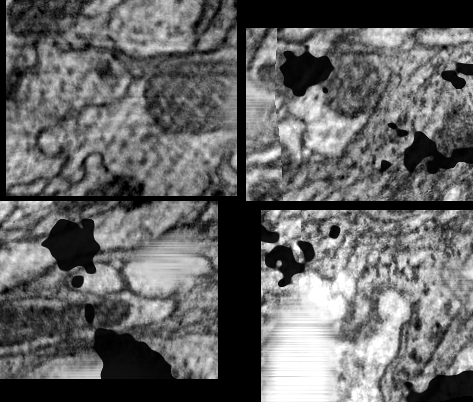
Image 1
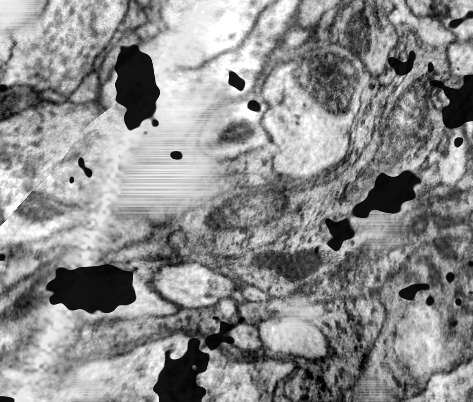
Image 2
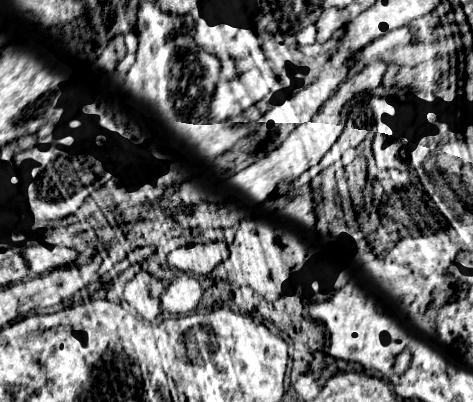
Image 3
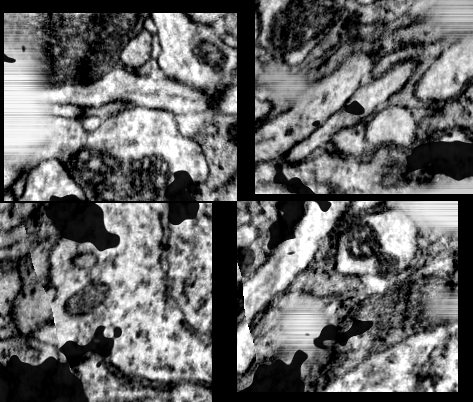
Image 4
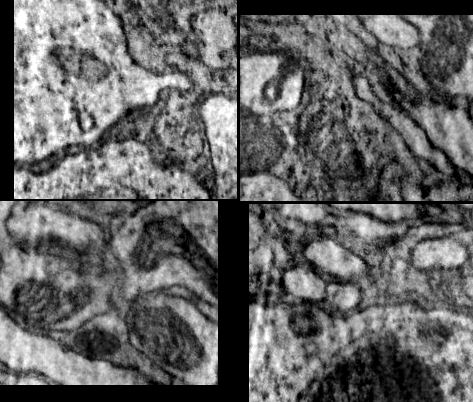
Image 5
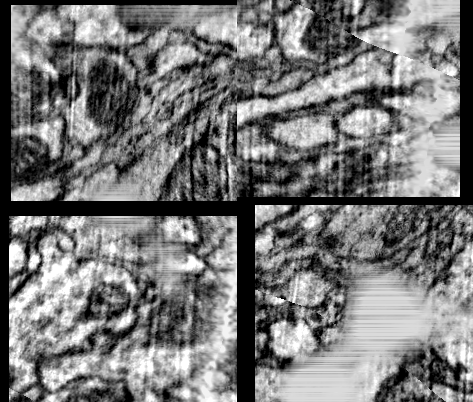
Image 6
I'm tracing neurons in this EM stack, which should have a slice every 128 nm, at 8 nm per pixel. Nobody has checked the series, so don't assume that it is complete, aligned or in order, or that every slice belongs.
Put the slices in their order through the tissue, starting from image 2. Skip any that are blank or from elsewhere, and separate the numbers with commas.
2, 1, 6, 5, 3, 4

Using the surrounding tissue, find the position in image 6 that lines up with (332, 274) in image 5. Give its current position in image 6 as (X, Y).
(452, 117)

